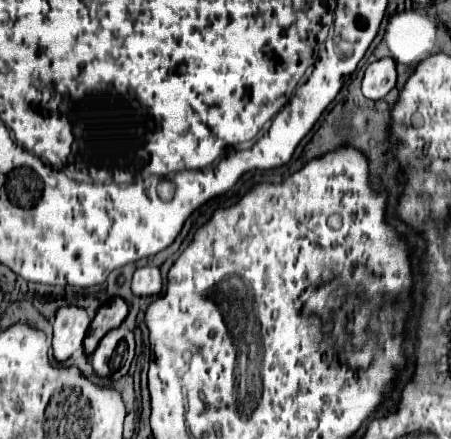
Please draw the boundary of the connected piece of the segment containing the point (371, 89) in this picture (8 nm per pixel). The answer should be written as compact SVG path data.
M386 57L368 65L364 79L362 79L362 95L366 99L378 101L396 85L396 63L394 59Z

